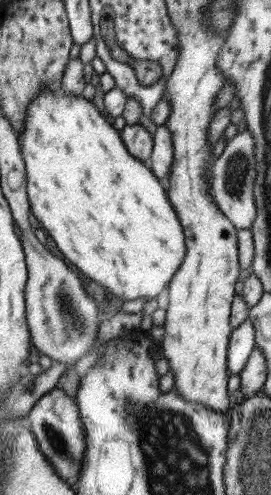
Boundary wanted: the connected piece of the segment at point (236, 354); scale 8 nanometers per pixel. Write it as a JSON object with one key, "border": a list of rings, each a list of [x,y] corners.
{"border":[[[250,320],[231,330],[227,352],[228,375],[242,373],[249,356],[255,349],[255,329]]]}

